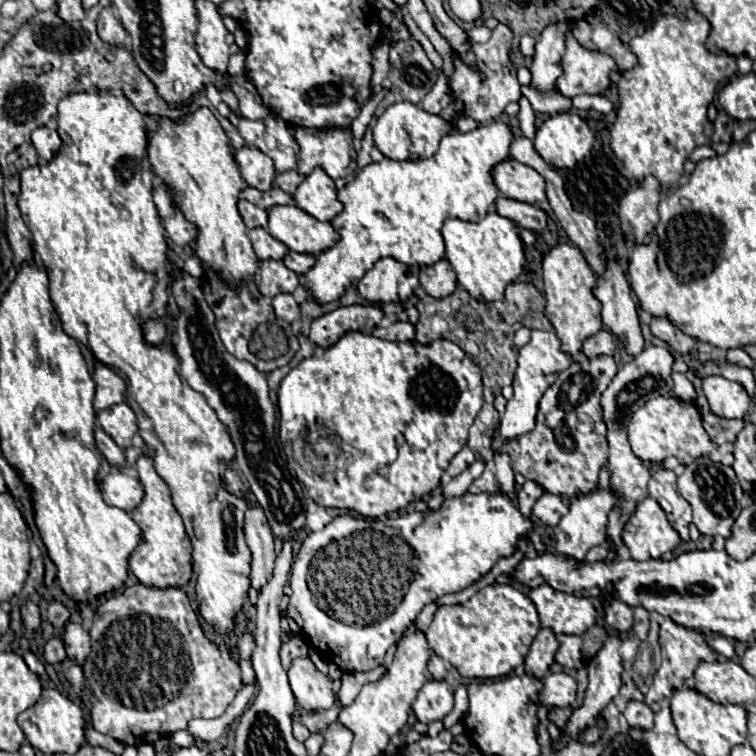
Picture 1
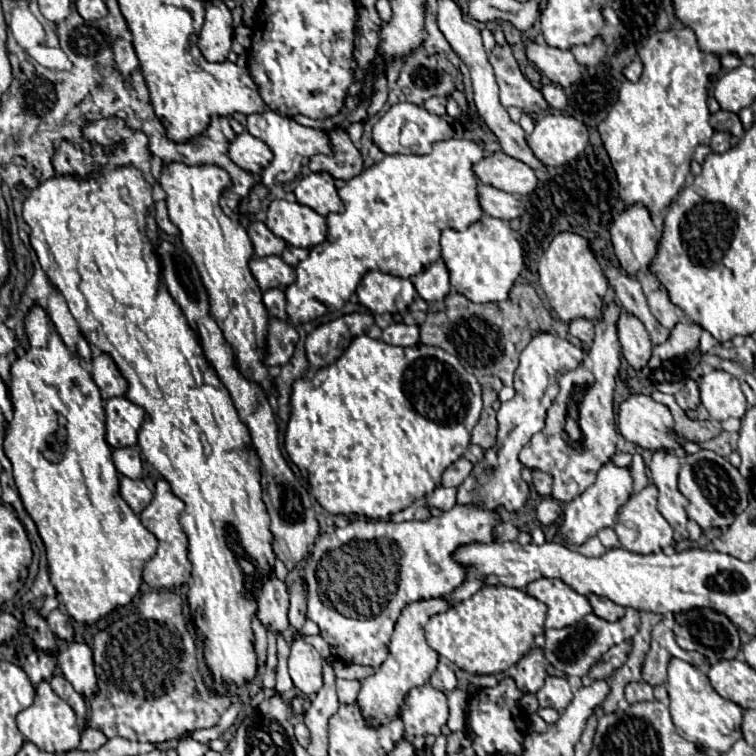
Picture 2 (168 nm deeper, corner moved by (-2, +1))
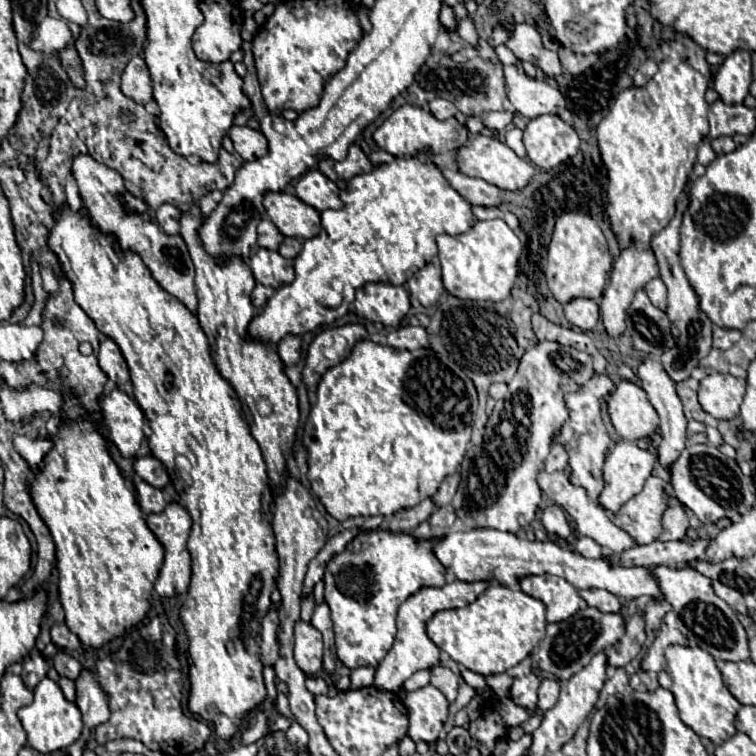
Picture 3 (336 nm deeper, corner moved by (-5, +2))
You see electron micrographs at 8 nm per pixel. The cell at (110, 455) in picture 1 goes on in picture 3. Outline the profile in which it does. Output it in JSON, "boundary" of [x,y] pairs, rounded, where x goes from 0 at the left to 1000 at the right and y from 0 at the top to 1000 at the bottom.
{"boundary":[[[201,602],[198,604],[180,604],[177,620],[180,620],[180,628],[188,631],[201,644],[214,647],[225,636],[225,628],[220,626],[220,618],[206,604],[201,604]]]}

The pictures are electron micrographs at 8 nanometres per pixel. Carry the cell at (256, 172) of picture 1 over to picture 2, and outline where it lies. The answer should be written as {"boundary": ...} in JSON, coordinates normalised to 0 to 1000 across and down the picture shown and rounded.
{"boundary":[[[329,175],[316,177],[303,193],[303,209],[321,225],[343,233],[361,212],[361,201],[356,193]]]}

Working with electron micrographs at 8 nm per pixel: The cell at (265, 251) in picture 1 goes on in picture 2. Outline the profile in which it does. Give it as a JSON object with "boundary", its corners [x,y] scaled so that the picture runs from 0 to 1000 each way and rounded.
{"boundary":[[[332,294],[329,302],[327,302],[327,307],[329,307],[329,315],[332,315],[332,320],[335,320],[337,336],[340,336],[343,341],[351,341],[351,339],[358,339],[358,336],[372,339],[374,331],[377,331],[377,325],[380,325],[380,323],[377,323],[372,315],[366,315],[348,294]]]}

